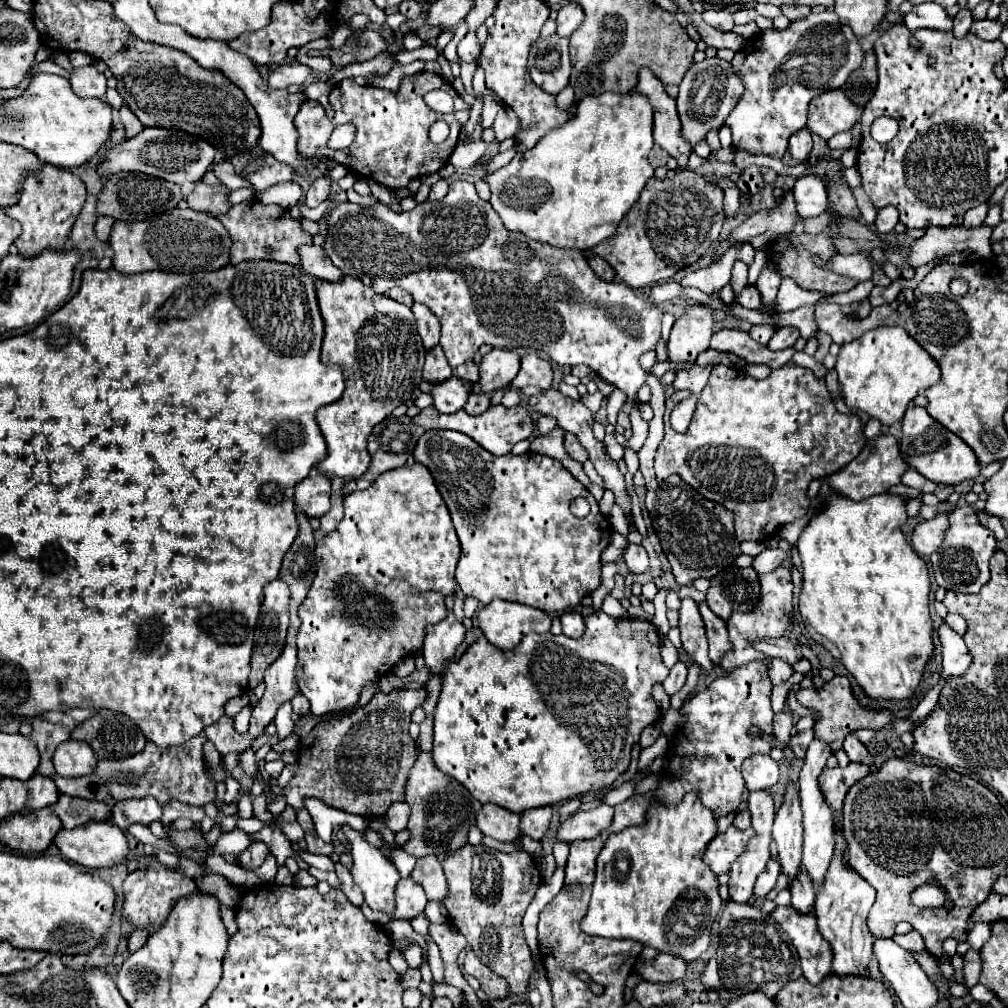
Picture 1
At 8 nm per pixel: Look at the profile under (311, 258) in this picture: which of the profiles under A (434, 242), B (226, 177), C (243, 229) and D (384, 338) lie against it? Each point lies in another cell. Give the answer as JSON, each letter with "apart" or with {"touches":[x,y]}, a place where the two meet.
{"A":{"touches":[332,261]},"B":"apart","C":{"touches":[298,252]},"D":{"touches":[329,281]}}

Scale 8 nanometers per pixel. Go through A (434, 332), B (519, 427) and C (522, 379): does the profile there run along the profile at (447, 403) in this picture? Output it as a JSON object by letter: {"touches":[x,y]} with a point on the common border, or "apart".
{"A":"apart","B":{"touches":[444,412]},"C":"apart"}

